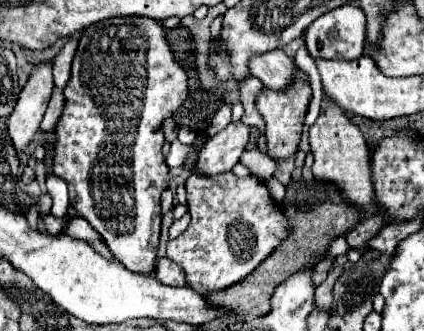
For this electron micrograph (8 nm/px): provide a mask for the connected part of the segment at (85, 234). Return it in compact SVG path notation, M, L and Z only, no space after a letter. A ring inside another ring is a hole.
M72 216L68 218L68 224L64 226L64 230L60 234L66 234L66 236L72 236L76 240L84 240L88 242L94 250L98 250L102 256L112 256L112 252L108 252L108 246L104 244L102 236L80 216Z

